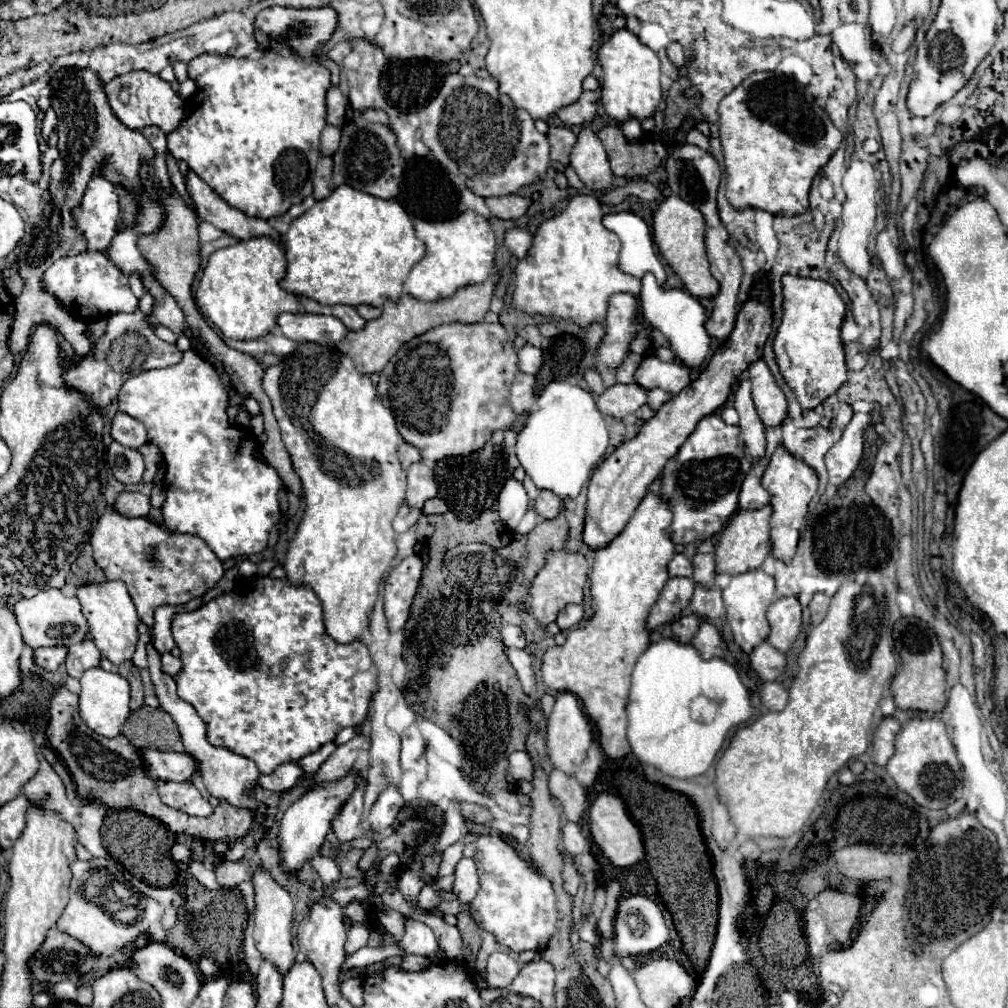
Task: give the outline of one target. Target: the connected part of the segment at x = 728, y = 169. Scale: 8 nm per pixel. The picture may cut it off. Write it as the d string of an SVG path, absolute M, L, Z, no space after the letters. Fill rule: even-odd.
M773 71L749 75L721 101L719 133L729 203L737 209L763 209L771 215L801 215L807 211L811 181L843 139L807 87Z

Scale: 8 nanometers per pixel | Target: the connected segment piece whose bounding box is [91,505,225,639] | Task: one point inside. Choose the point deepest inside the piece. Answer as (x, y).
(159, 568)

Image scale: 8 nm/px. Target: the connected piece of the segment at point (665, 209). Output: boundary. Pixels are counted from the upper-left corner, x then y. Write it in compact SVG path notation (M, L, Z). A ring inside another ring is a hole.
M677 195L667 197L653 215L653 241L661 257L671 265L677 277L683 281L685 289L695 297L715 297L719 291L717 279L709 271L709 261L705 255L705 219L701 211L683 201Z

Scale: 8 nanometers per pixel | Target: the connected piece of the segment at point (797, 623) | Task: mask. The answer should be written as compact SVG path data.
M797 597L777 599L767 611L767 619L771 623L767 641L785 653L801 631L801 605Z

